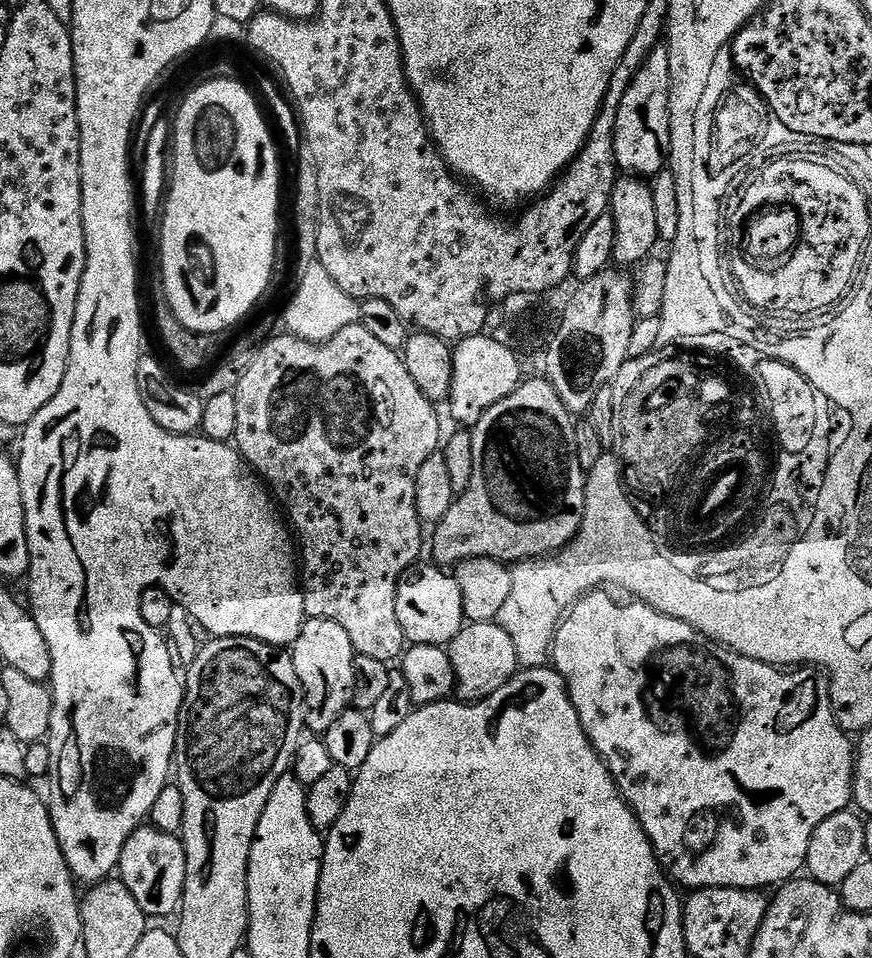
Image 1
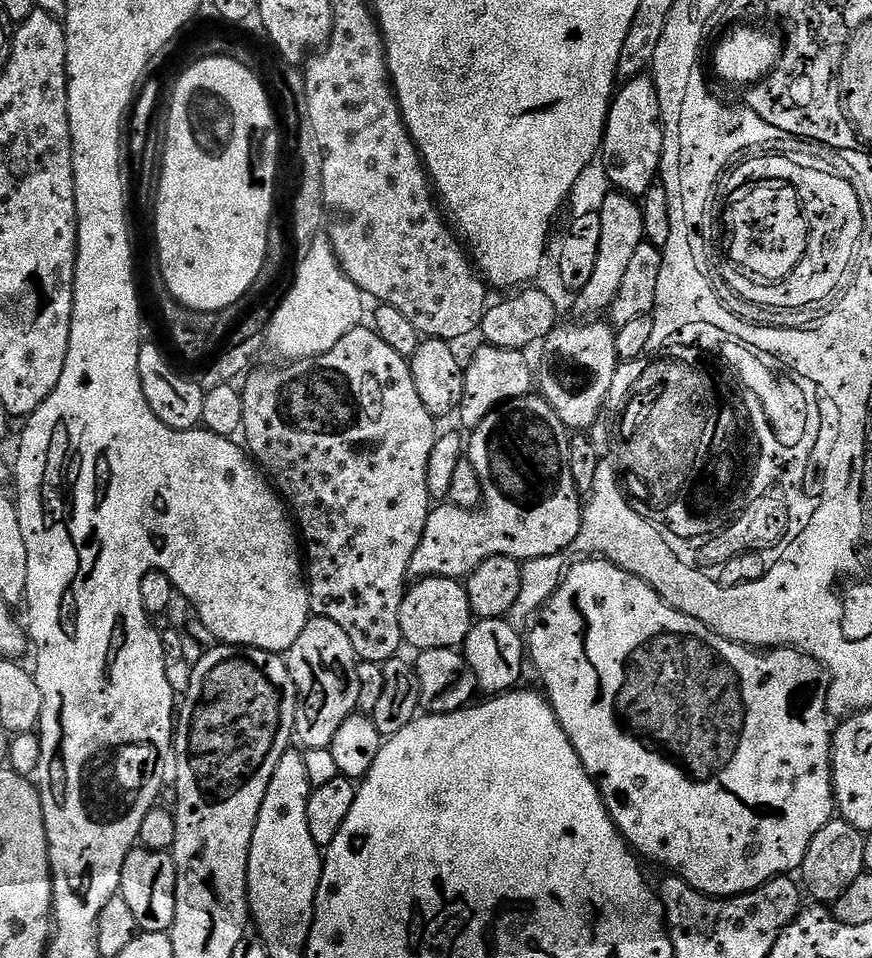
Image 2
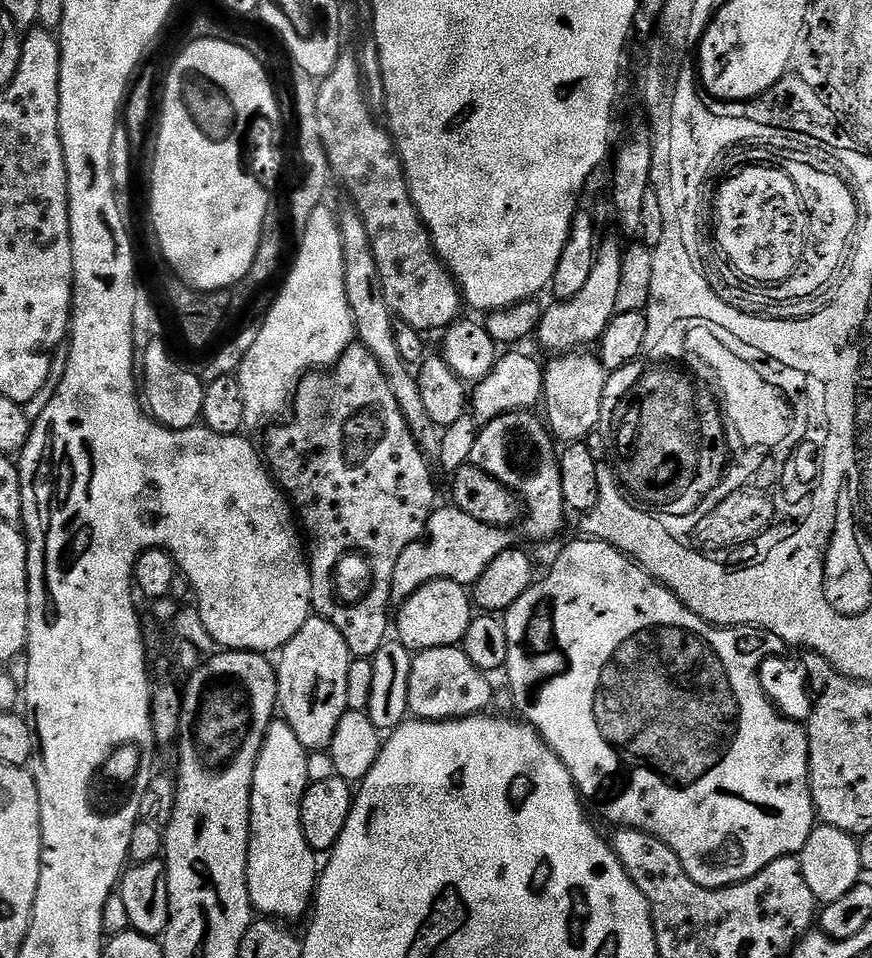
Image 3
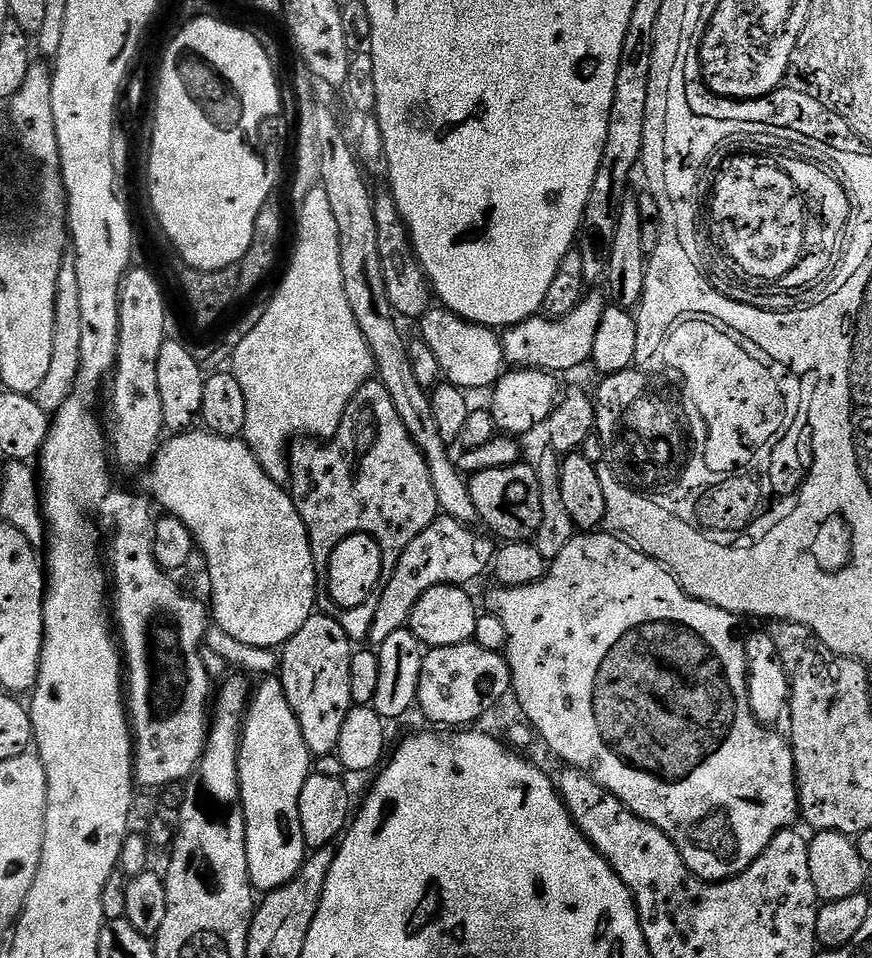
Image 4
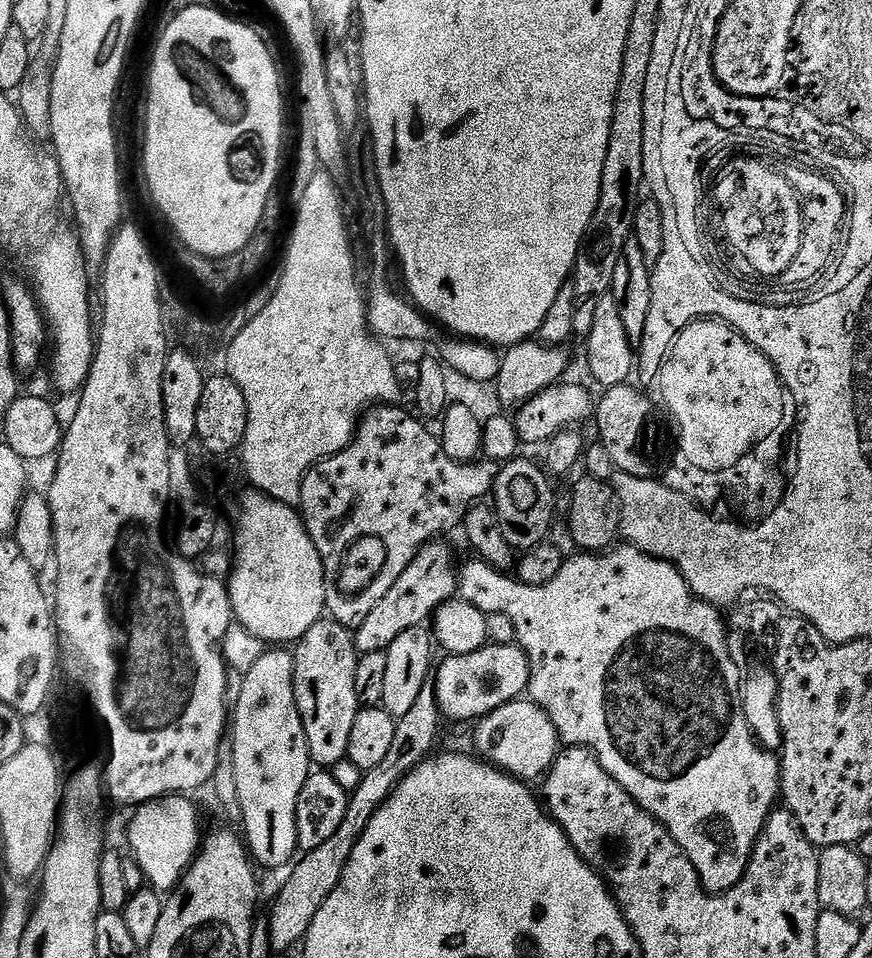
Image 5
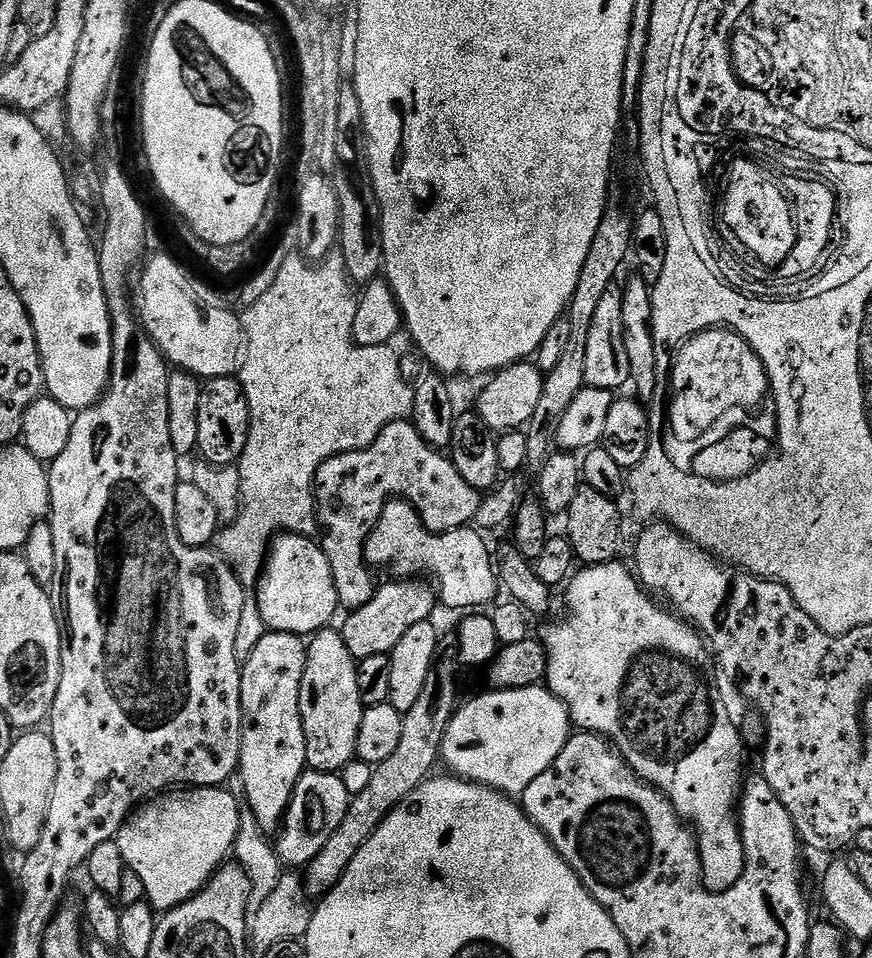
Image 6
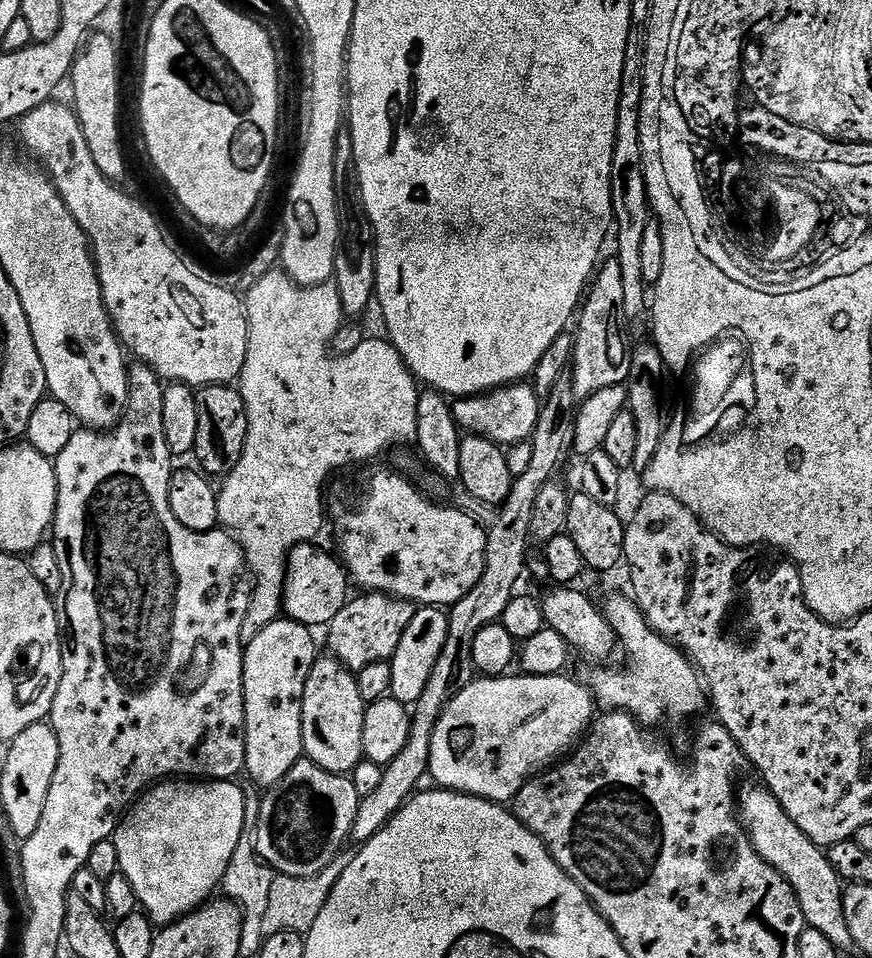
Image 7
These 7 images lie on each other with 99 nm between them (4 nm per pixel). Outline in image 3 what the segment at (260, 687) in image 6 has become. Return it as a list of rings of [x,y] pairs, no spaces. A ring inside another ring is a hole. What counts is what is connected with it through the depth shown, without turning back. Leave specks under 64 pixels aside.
[[[274,722],[268,727],[268,734],[264,737],[264,745],[260,751],[260,757],[256,763],[256,773],[254,774],[254,782],[252,783],[252,794],[250,796],[250,830],[248,831],[248,893],[252,899],[252,907],[257,913],[263,914],[268,918],[275,918],[280,922],[289,922],[288,920],[296,920],[300,915],[307,913],[310,908],[310,901],[313,899],[318,883],[318,864],[316,868],[317,853],[306,842],[306,834],[302,834],[302,818],[300,817],[300,807],[302,806],[302,798],[304,791],[307,790],[310,783],[306,774],[306,762],[308,761],[308,752],[302,746],[302,742],[298,742],[298,738],[294,734],[294,730],[286,722]]]

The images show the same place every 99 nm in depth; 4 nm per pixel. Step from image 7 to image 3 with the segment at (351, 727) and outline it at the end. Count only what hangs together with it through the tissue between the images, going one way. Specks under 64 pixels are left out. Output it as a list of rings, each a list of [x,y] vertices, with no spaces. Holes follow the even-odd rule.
[[[313,614],[279,656],[275,669],[283,712],[285,708],[283,719],[308,752],[331,749],[334,730],[350,708],[348,679],[354,657],[346,638],[323,616]]]

